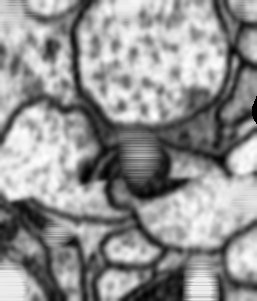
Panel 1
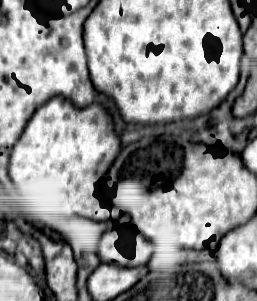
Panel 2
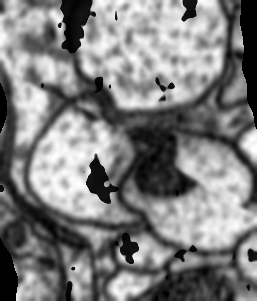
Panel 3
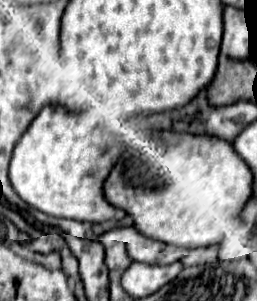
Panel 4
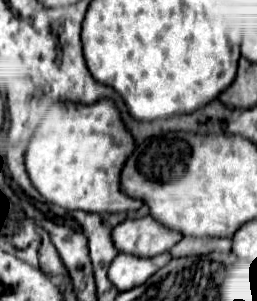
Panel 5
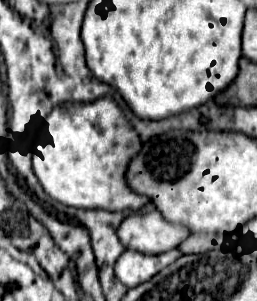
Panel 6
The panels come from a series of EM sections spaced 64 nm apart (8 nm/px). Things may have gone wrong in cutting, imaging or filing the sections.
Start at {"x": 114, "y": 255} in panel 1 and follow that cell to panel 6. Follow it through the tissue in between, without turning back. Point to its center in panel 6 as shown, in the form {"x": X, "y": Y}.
{"x": 149, "y": 234}

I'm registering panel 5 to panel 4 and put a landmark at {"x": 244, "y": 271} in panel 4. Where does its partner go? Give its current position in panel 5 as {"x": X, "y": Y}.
{"x": 223, "y": 266}

